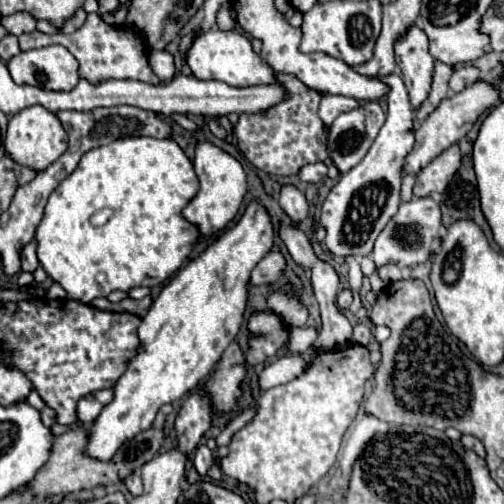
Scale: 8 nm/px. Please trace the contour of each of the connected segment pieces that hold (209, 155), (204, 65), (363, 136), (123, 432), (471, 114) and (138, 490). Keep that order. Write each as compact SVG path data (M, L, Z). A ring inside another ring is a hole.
M199 143L195 149L195 173L199 177L199 193L183 209L183 217L199 229L199 237L209 241L215 233L223 231L237 215L245 197L245 171L237 159L211 143Z
M209 29L199 35L187 51L187 65L199 79L217 79L233 87L251 87L275 81L273 69L251 49L251 41L237 31Z
M367 101L353 111L341 113L333 121L327 137L327 149L341 173L347 173L365 157L383 123L385 111L377 101Z
M251 201L235 227L223 231L197 259L189 261L163 287L137 329L139 349L127 363L127 371L113 385L115 399L93 421L87 443L89 457L107 461L127 439L153 427L157 411L165 403L179 401L219 361L227 345L239 333L247 301L251 269L271 251L273 225L267 211Z
M473 83L469 87L465 87L463 91L459 91L453 97L447 97L439 103L439 107L423 121L423 125L419 129L415 129L415 147L411 151L411 155L407 155L407 163L403 165L403 175L417 175L427 163L431 163L441 151L445 151L447 147L455 145L461 137L465 137L473 123L477 121L477 117L485 111L491 109L499 99L499 93L493 85L487 83Z
M129 475L129 477L125 477L125 485L127 485L127 489L129 489L129 493L133 495L133 497L137 497L137 495L141 495L143 493L143 483L141 483L141 477L139 475Z

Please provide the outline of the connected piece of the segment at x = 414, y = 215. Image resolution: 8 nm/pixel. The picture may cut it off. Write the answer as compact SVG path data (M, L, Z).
M413 197L413 201L401 203L397 215L385 225L385 229L379 233L375 241L371 257L377 269L383 267L385 263L393 263L397 267L413 267L425 263L431 255L431 243L439 233L439 225L441 225L441 211L431 197Z

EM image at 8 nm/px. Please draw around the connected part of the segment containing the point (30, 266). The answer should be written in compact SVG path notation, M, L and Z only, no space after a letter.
M31 241L31 243L27 243L23 247L23 251L21 251L21 267L23 267L23 271L33 273L39 267L39 261L37 261L37 255L35 255L35 247L37 247L35 241Z

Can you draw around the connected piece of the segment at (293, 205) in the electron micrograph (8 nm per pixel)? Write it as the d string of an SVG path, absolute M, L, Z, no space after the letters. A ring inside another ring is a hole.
M291 183L283 185L281 187L281 195L279 195L279 205L283 207L283 211L291 217L293 223L299 223L307 217L307 211L309 211L309 205L307 205L307 199L305 195Z

